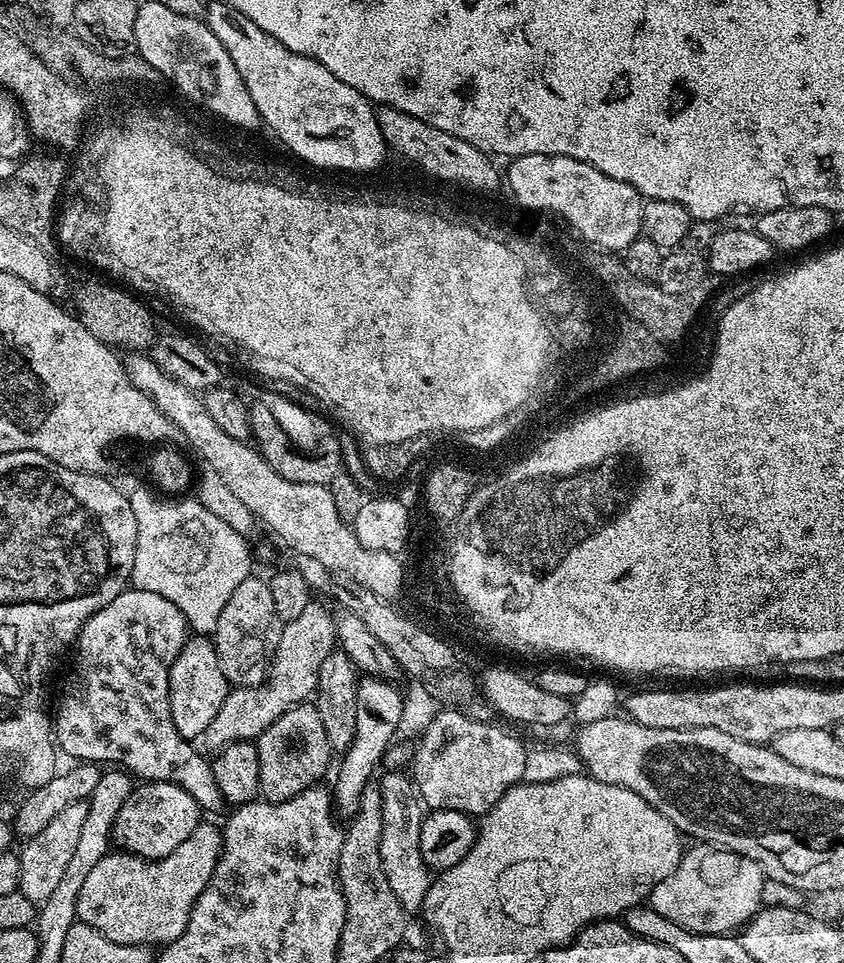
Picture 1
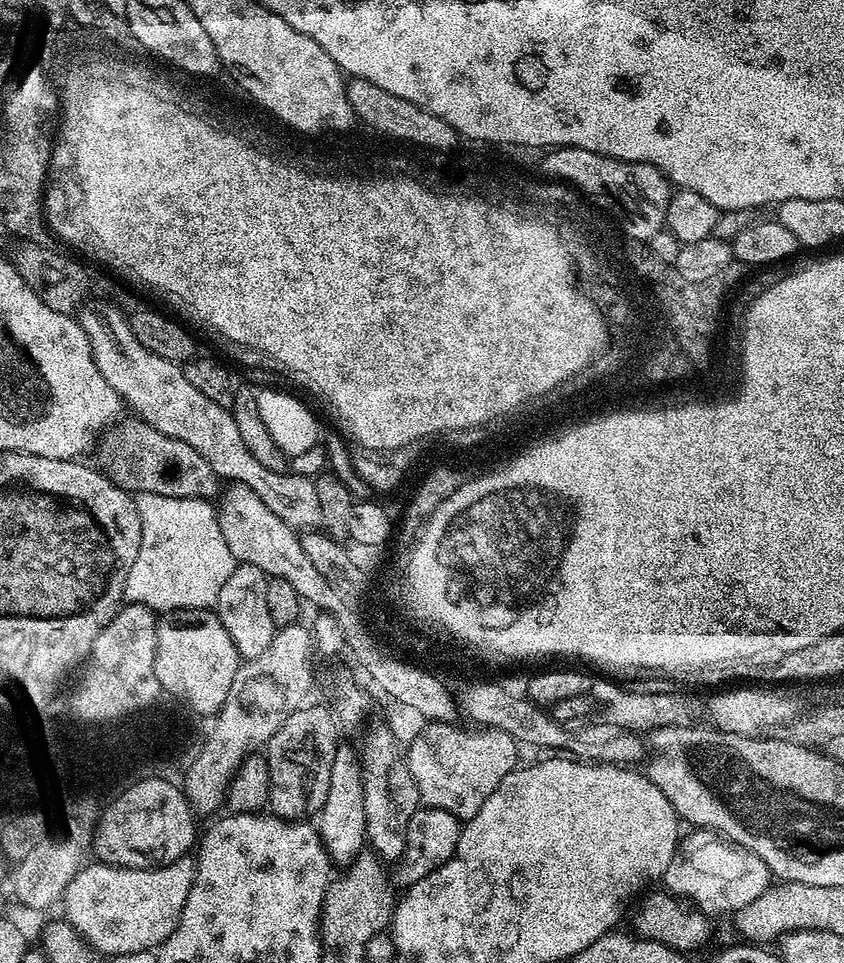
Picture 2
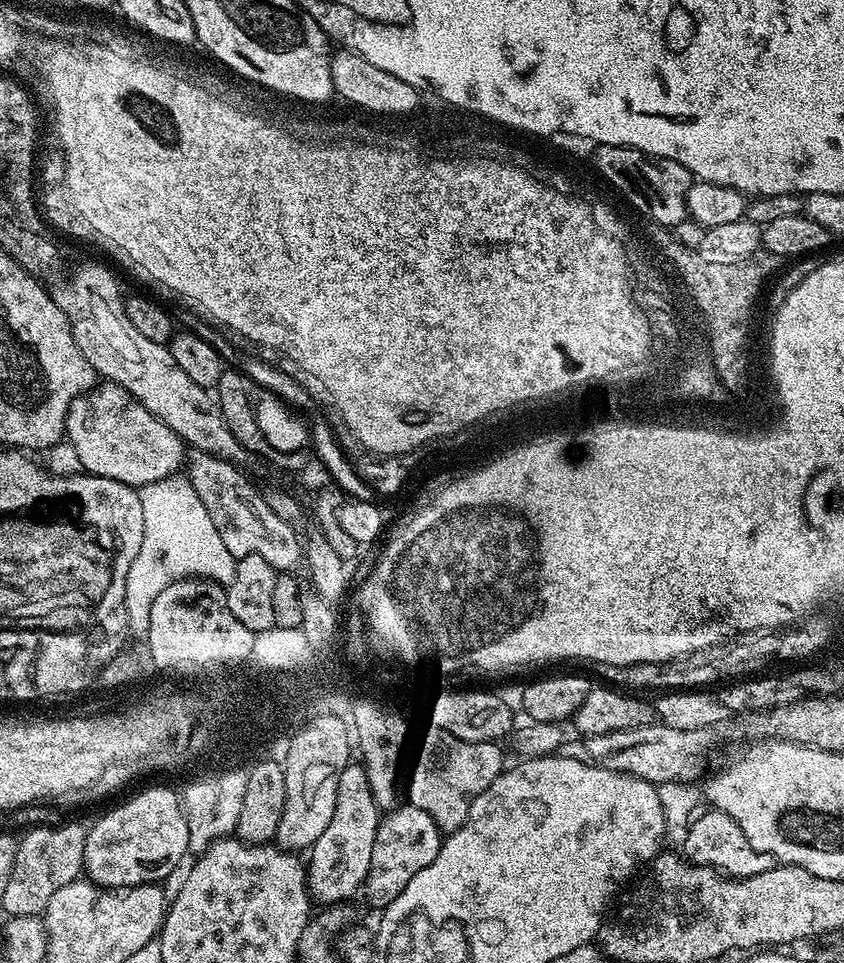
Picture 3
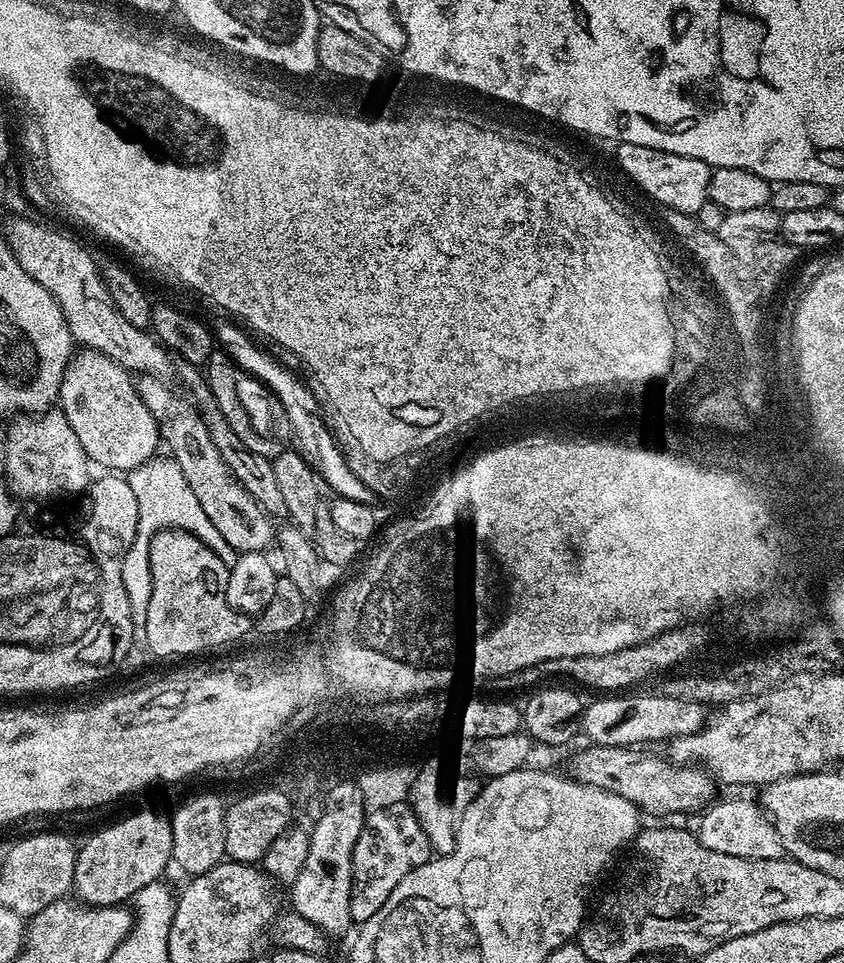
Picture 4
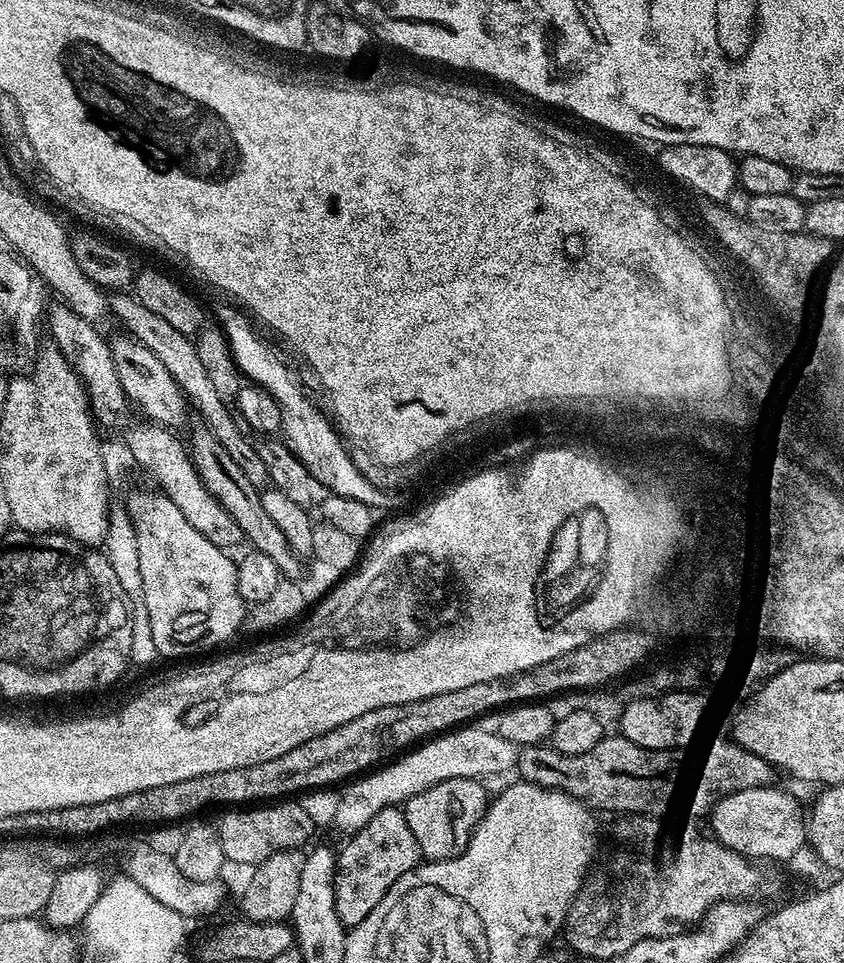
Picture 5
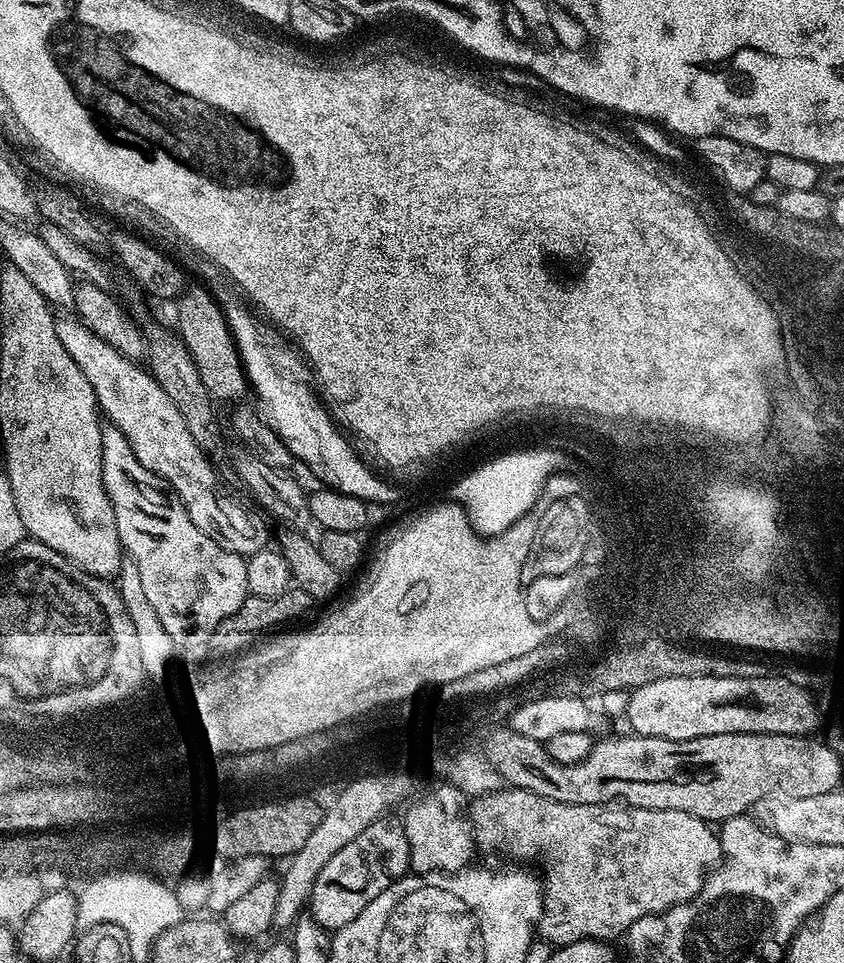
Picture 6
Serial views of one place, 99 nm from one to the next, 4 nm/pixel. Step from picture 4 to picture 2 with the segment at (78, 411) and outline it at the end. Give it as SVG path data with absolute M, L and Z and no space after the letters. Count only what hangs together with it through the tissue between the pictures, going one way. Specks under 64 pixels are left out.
M139 418L131 419L121 419L103 433L105 436L100 444L98 464L112 483L129 494L149 492L174 498L212 498L217 495L216 472L210 462L206 462L206 458L202 458L202 454L194 450L194 446L186 446L186 442L178 442L154 430Z

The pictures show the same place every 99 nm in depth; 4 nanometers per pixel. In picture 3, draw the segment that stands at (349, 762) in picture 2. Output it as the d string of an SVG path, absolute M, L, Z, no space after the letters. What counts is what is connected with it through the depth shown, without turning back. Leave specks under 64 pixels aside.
M358 764L345 767L338 778L333 817L308 851L305 867L308 895L315 903L317 900L317 905L343 904L363 889L379 817L380 812L368 788L363 767Z

